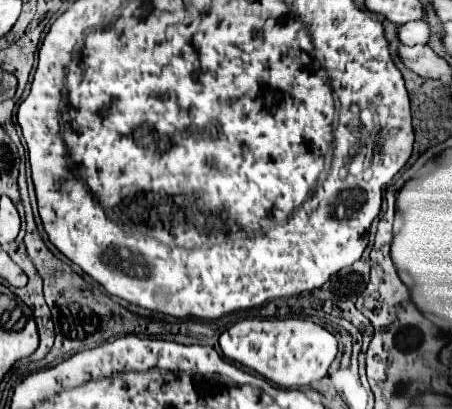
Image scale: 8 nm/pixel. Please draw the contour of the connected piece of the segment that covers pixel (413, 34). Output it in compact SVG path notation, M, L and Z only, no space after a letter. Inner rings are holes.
M416 21L416 23L404 23L398 27L398 39L400 43L404 45L416 45L416 43L422 43L426 45L428 43L428 25L424 21Z

